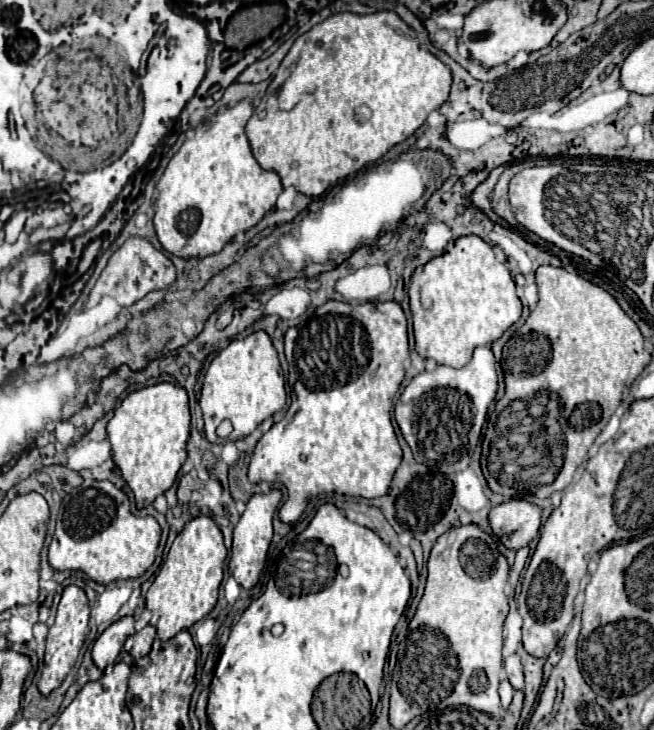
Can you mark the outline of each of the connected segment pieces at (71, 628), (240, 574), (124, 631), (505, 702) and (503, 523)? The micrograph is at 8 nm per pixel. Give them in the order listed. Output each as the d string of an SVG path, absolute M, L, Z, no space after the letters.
M67 586L63 590L63 598L59 602L59 608L57 608L57 616L55 616L55 622L53 626L49 628L49 634L47 634L47 650L45 650L45 666L43 666L43 674L39 678L39 692L43 696L47 696L51 690L55 690L63 678L69 674L69 670L73 668L77 656L79 656L79 650L89 634L89 606L87 606L87 596L81 588L77 586Z
M271 490L269 494L253 494L245 506L245 512L241 514L237 526L233 528L233 546L231 546L231 558L229 558L229 574L243 586L253 588L259 582L259 574L265 566L267 550L273 536L273 512L277 504L281 502L281 490Z
M125 616L117 622L113 622L97 640L93 646L93 662L99 670L105 670L109 664L115 662L119 656L123 642L133 634L133 618Z
M503 680L503 682L499 684L499 696L501 696L501 706L503 706L503 710L507 710L507 708L509 708L513 692L515 692L515 690L513 690L513 686L511 686L507 680Z
M525 500L497 504L489 512L489 526L507 548L523 548L539 532L541 508Z

